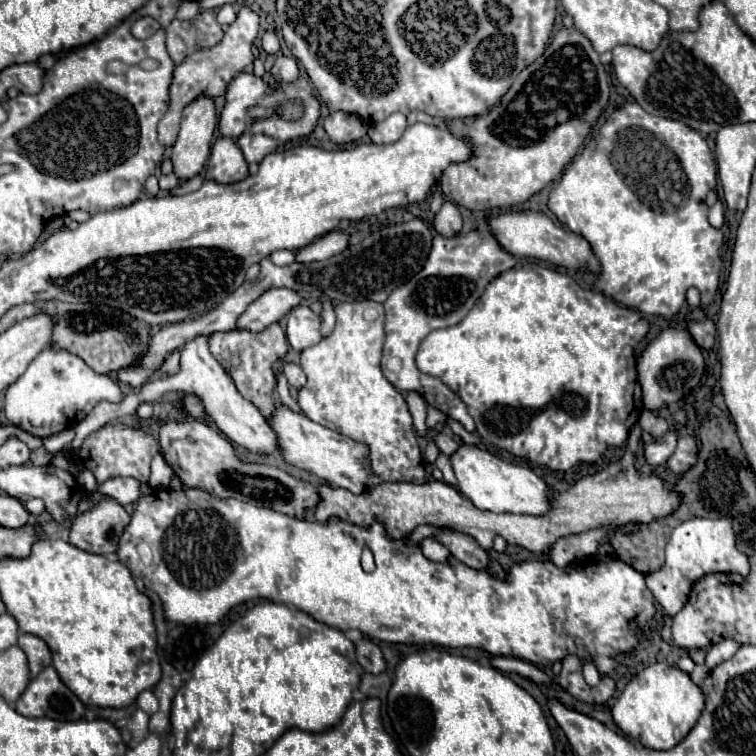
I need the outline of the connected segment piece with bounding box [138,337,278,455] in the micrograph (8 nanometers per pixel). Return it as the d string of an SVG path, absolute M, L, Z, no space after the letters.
M200 337L200 339L186 343L181 350L180 365L182 365L180 373L172 375L170 379L156 379L152 383L146 383L142 387L142 391L138 393L140 401L152 403L170 391L194 393L202 399L208 415L214 419L218 429L232 443L238 443L258 455L270 455L270 453L278 451L278 437L276 437L274 429L268 425L266 417L252 403L248 403L236 391L236 387L232 387L232 379L228 379L228 375L224 375L224 369L220 367L220 363L216 363L216 359L212 359L212 353L208 351L208 337Z

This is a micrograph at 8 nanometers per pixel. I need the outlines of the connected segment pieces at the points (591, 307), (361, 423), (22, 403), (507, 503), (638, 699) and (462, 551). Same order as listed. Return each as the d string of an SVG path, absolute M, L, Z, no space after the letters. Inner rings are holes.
M528 263L517 265L510 271L500 273L494 281L490 281L486 285L484 293L480 295L478 303L470 309L470 313L464 317L462 323L458 323L454 327L432 331L418 349L416 365L420 371L442 379L442 383L446 383L466 403L468 413L472 415L472 419L476 423L476 431L484 441L488 441L500 449L506 449L516 457L522 457L522 459L526 457L533 464L543 466L551 471L566 472L578 463L594 463L608 447L620 447L628 439L630 429L634 427L634 423L638 421L638 417L642 413L642 391L640 391L638 373L636 373L634 347L646 337L648 329L650 329L648 321L636 309L622 307L622 305L614 303L612 299L604 297L602 293L596 295L596 291L580 287L566 273L560 273L560 271L554 271L550 267L535 263ZM562 417L564 417L566 435L550 433L550 431L558 433L558 427L562 429Z
M354 301L354 303L336 303L336 327L330 337L322 339L318 345L308 347L302 351L302 369L308 377L306 387L298 391L298 405L302 407L302 413L312 419L314 423L320 423L332 431L338 431L342 435L348 435L354 441L362 441L370 447L370 461L372 471L378 479L386 483L426 483L426 471L418 447L418 439L412 425L412 415L408 411L408 405L400 391L392 387L392 383L384 377L380 369L380 357L382 357L382 345L384 345L384 307L376 301Z
M48 347L30 363L26 373L6 389L4 413L12 425L44 439L80 423L100 401L120 403L120 385L110 375L94 373L78 355ZM50 383L52 393L48 391Z
M462 445L452 455L452 467L458 479L458 491L466 499L470 499L478 509L486 509L492 513L516 513L516 515L546 515L552 511L554 491L530 467L506 463L500 457L474 445L470 447Z
M654 663L626 685L612 707L612 719L628 737L640 741L648 749L660 751L680 743L696 725L702 709L704 693L686 673L666 663Z
M416 527L416 531L412 531L412 535L408 535L406 543L408 545L418 545L418 543L422 543L422 539L426 539L430 535L432 535L432 539L436 539L444 547L448 547L450 553L454 555L454 559L458 559L460 563L464 563L470 569L482 571L490 563L490 553L484 551L472 537L456 535L456 531L448 531L448 529Z

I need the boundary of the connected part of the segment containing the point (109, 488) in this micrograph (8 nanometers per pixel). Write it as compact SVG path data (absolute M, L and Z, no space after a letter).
M134 477L108 479L106 483L96 487L96 493L104 495L104 497L114 497L122 505L136 503L138 497L140 497L140 481L134 479Z

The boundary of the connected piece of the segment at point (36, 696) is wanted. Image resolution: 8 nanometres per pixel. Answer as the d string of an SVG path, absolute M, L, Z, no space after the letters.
M44 667L44 671L40 671L40 675L28 683L26 691L16 701L16 711L24 717L78 721L84 717L86 707L68 687L64 687L64 683L60 683L54 667Z

